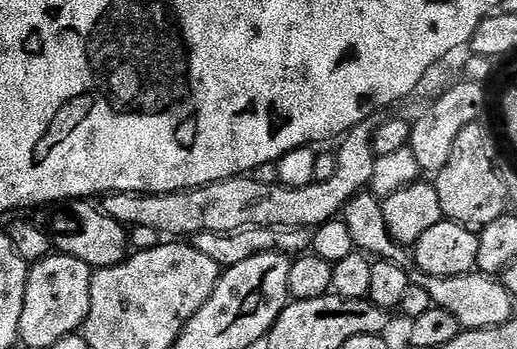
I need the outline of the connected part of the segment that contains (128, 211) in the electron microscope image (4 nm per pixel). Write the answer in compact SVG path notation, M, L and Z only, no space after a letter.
M369 119L355 125L350 132L345 133L339 142L340 149L335 150L338 167L334 176L325 181L313 181L304 187L288 187L279 183L273 185L259 185L248 175L228 177L224 181L215 181L197 189L183 189L177 193L109 193L103 198L102 208L110 219L114 219L125 227L150 227L150 231L159 233L168 239L180 239L183 233L195 235L197 233L236 233L239 229L253 229L254 227L302 227L315 230L328 221L337 220L343 214L346 203L358 194L365 192L372 181L372 176L378 173L378 158L372 150L372 136L377 122Z

